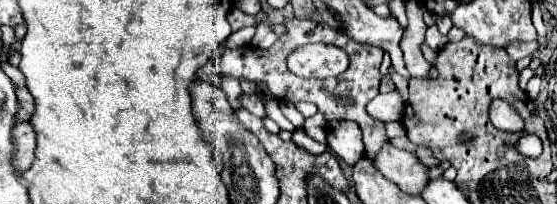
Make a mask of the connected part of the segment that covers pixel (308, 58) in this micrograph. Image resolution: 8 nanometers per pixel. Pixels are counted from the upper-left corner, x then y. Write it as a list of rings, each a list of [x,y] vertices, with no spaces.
[[[307,44],[299,46],[287,58],[289,70],[303,78],[327,78],[339,76],[349,66],[349,58],[343,50],[331,44]]]

